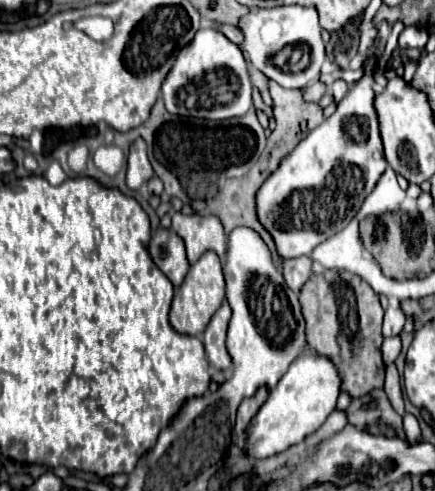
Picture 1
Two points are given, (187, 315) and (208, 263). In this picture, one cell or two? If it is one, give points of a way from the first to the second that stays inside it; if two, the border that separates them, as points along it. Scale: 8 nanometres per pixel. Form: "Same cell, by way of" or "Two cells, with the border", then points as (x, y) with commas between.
Same cell, by way of (187, 298), (197, 269)

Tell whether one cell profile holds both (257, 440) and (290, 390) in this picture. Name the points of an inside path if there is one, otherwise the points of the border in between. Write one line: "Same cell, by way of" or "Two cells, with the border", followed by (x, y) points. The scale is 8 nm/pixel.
Same cell, by way of (277, 415)

